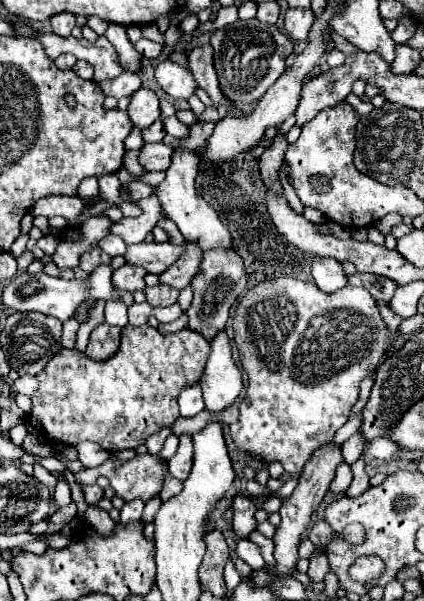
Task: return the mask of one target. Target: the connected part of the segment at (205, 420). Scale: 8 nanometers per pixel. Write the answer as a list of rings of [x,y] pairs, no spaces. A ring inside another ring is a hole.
[[[203,410],[192,418],[179,417],[171,429],[177,437],[182,434],[193,435],[201,431],[210,422],[213,422],[213,413]]]

